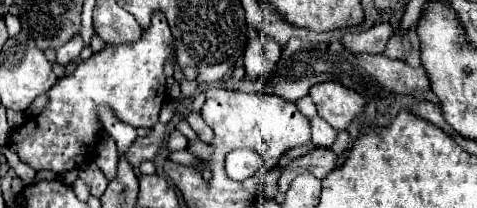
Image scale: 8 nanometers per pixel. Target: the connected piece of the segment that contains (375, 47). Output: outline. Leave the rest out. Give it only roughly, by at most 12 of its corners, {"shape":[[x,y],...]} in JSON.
{"shape":[[380,22],[366,32],[344,34],[350,52],[382,54],[392,26]]}

